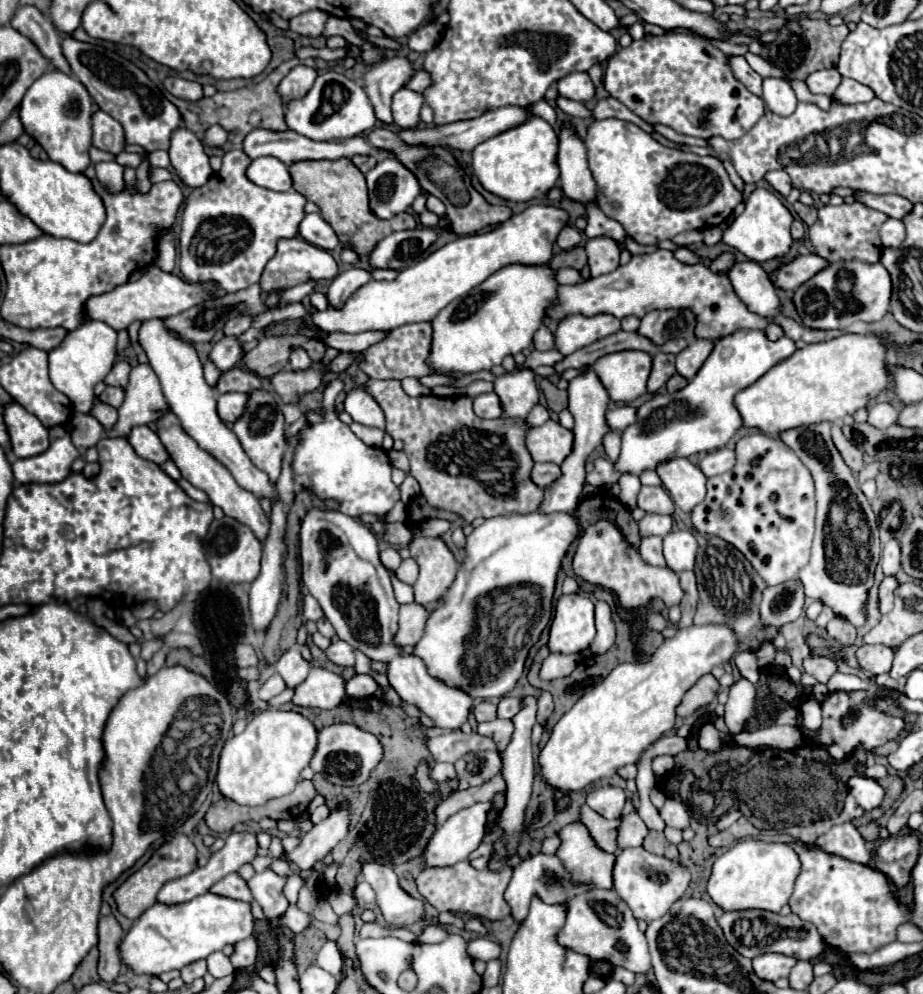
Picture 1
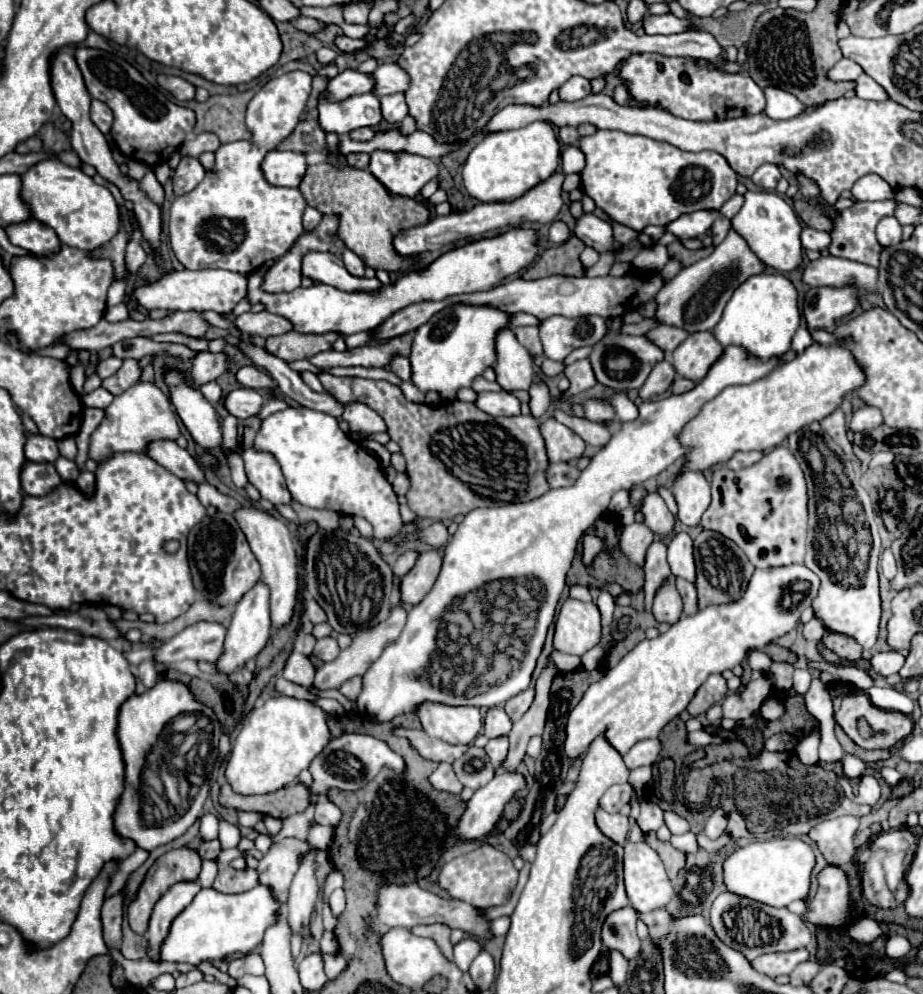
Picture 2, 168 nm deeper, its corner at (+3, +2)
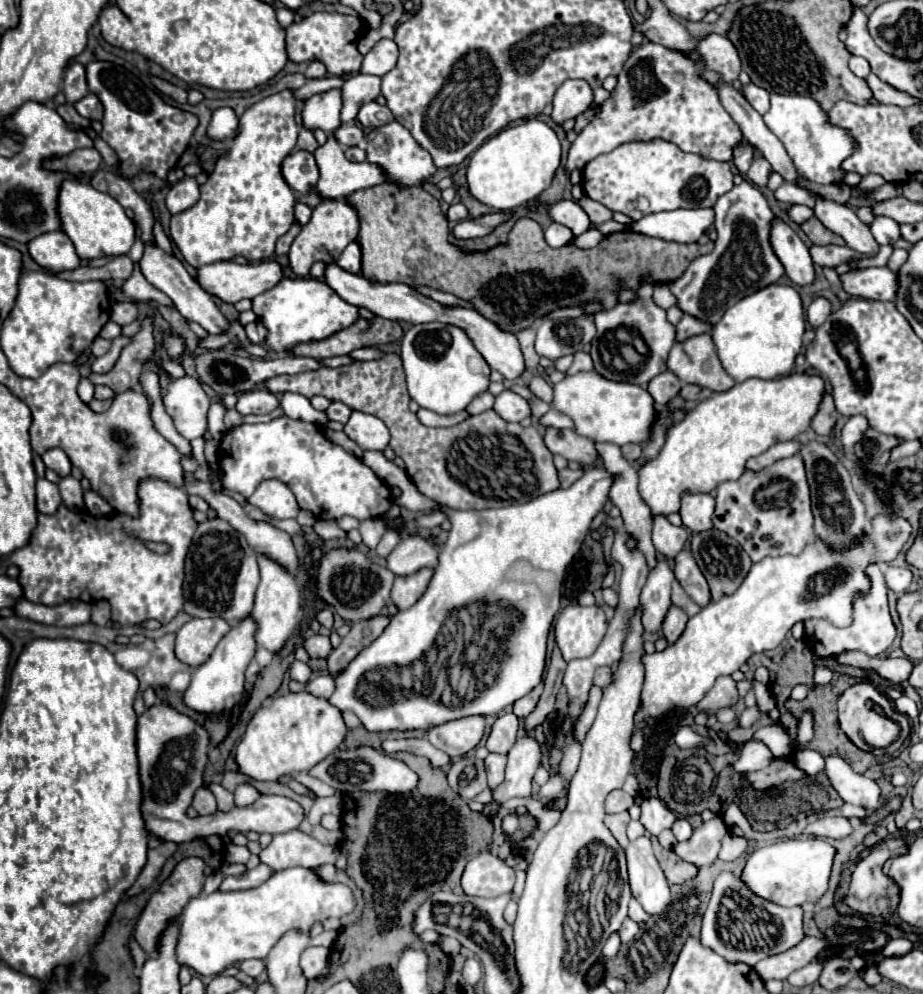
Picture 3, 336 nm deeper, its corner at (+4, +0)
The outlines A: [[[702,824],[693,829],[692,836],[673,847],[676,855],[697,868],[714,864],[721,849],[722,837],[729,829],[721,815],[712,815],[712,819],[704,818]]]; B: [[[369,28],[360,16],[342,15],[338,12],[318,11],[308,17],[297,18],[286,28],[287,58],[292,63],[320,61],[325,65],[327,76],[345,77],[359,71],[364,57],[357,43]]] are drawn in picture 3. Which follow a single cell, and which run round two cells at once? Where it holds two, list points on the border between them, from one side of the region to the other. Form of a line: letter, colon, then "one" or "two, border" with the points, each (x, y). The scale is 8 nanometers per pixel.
A: one
B: one

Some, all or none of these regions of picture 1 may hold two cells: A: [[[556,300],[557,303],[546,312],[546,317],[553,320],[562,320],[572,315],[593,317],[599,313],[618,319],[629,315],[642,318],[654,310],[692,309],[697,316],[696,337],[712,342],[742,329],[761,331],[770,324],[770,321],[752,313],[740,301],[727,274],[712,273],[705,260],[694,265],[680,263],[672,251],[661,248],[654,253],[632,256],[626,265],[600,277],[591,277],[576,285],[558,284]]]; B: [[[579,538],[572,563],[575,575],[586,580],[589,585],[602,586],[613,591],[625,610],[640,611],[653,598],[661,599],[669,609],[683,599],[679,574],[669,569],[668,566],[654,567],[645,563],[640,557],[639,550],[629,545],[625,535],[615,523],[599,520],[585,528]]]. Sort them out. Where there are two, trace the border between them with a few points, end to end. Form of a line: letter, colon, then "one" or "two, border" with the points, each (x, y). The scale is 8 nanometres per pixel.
A: one
B: one

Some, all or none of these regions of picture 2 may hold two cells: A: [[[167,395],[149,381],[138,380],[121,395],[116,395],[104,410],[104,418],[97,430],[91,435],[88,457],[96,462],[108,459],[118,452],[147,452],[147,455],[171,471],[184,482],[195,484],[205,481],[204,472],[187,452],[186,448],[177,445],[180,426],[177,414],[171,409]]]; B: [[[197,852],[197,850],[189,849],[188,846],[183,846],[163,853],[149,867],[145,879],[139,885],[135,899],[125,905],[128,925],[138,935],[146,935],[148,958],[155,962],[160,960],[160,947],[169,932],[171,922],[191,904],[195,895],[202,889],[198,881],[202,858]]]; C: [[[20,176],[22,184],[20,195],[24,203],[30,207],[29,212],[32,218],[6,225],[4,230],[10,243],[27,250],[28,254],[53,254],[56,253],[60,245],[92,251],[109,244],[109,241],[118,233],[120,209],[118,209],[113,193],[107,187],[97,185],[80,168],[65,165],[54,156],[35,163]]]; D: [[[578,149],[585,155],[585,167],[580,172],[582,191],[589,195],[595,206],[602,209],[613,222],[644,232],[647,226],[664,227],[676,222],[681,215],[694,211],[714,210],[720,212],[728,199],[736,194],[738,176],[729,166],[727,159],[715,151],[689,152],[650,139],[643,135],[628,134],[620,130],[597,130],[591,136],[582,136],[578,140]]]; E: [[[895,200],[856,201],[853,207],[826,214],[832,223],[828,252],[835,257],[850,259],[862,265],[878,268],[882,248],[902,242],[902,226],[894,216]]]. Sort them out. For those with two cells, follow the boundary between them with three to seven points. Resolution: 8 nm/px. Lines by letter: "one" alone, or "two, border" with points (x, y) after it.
A: two, border (175, 440), (169, 438), (153, 439), (145, 446), (146, 451)
B: two, border (197, 880), (179, 880), (174, 882), (156, 900), (149, 915), (146, 934)
C: two, border (32, 218), (44, 222), (62, 244)
D: one
E: two, border (893, 216), (886, 215), (876, 225), (875, 238), (882, 247)

